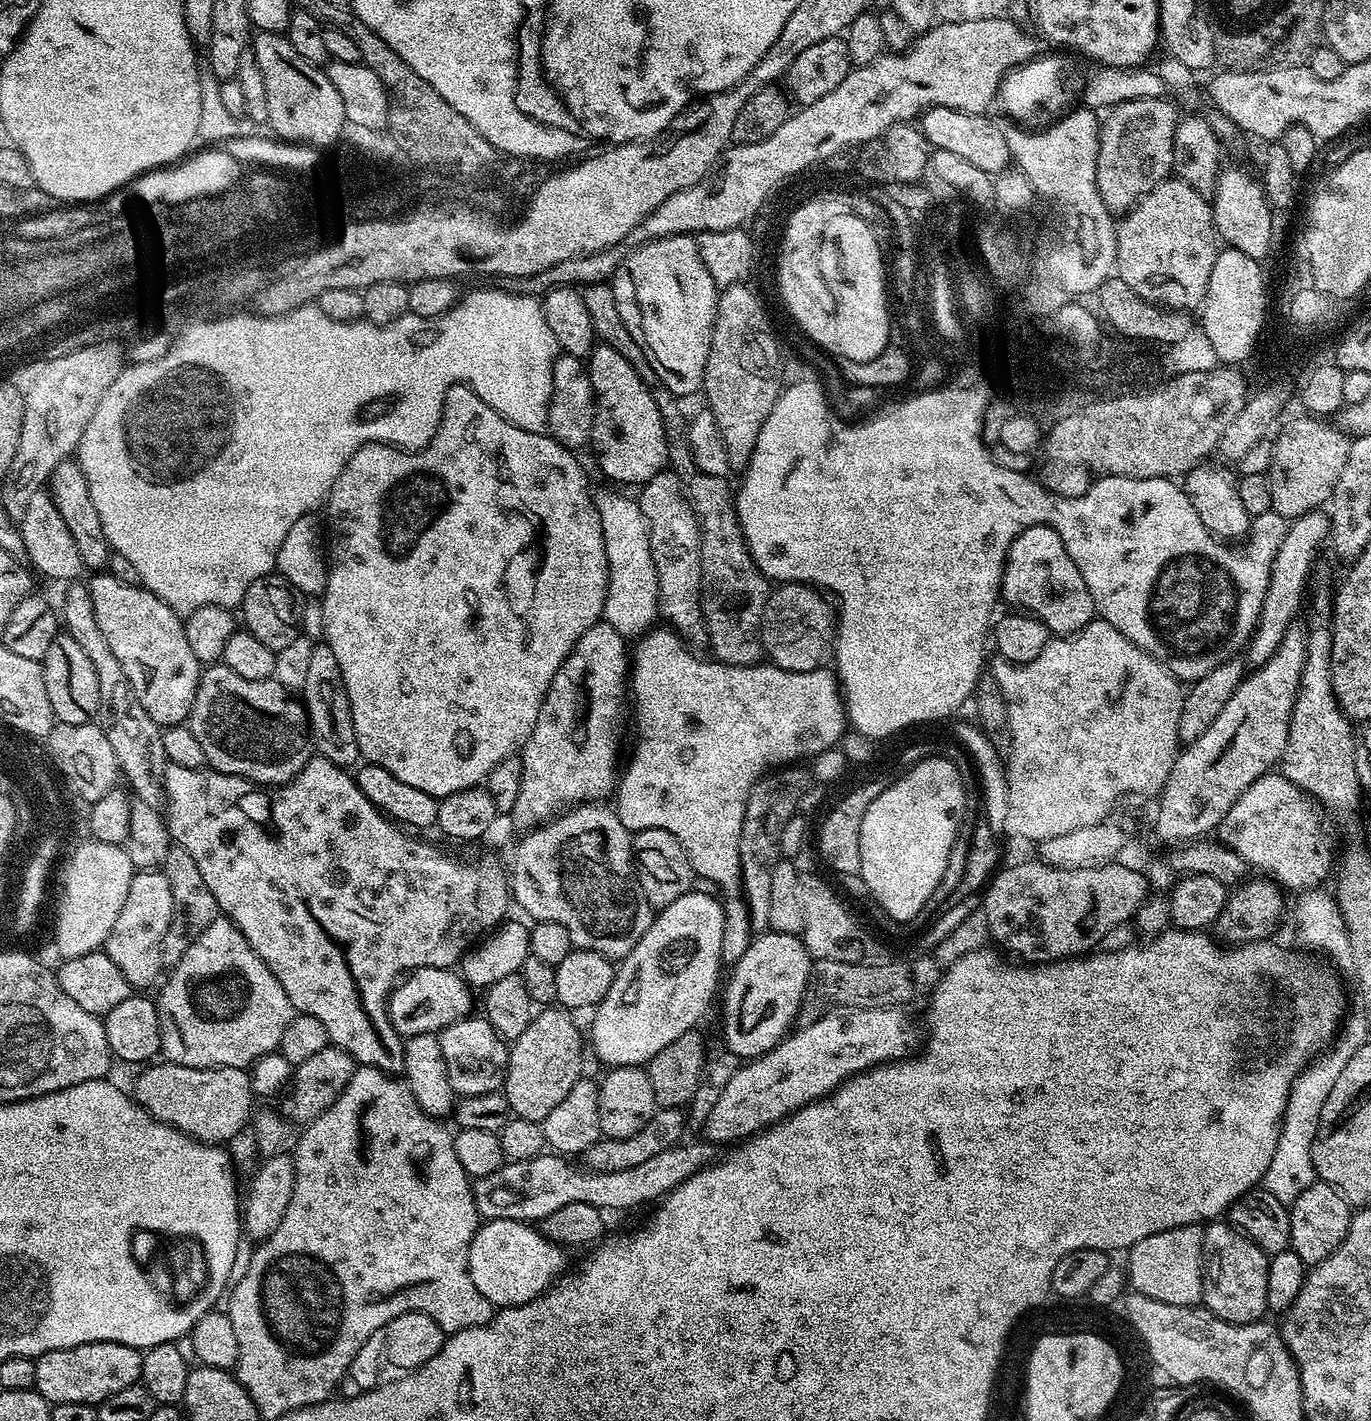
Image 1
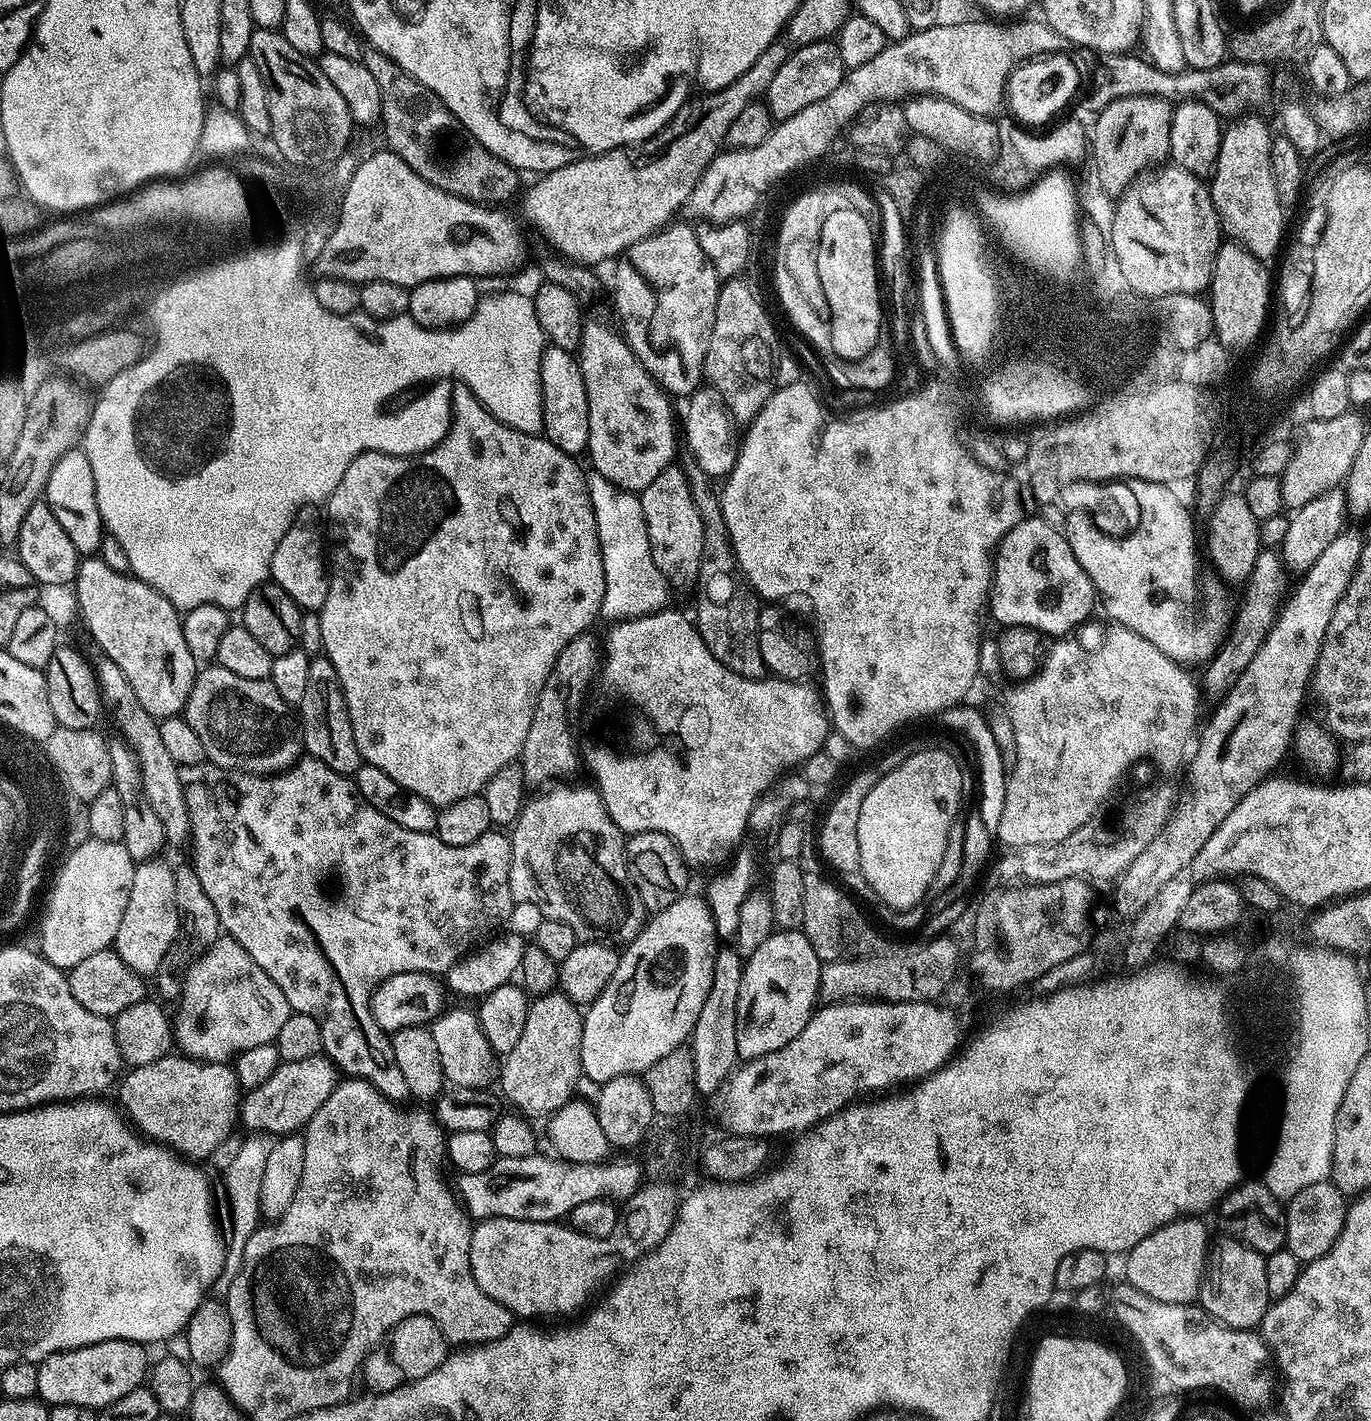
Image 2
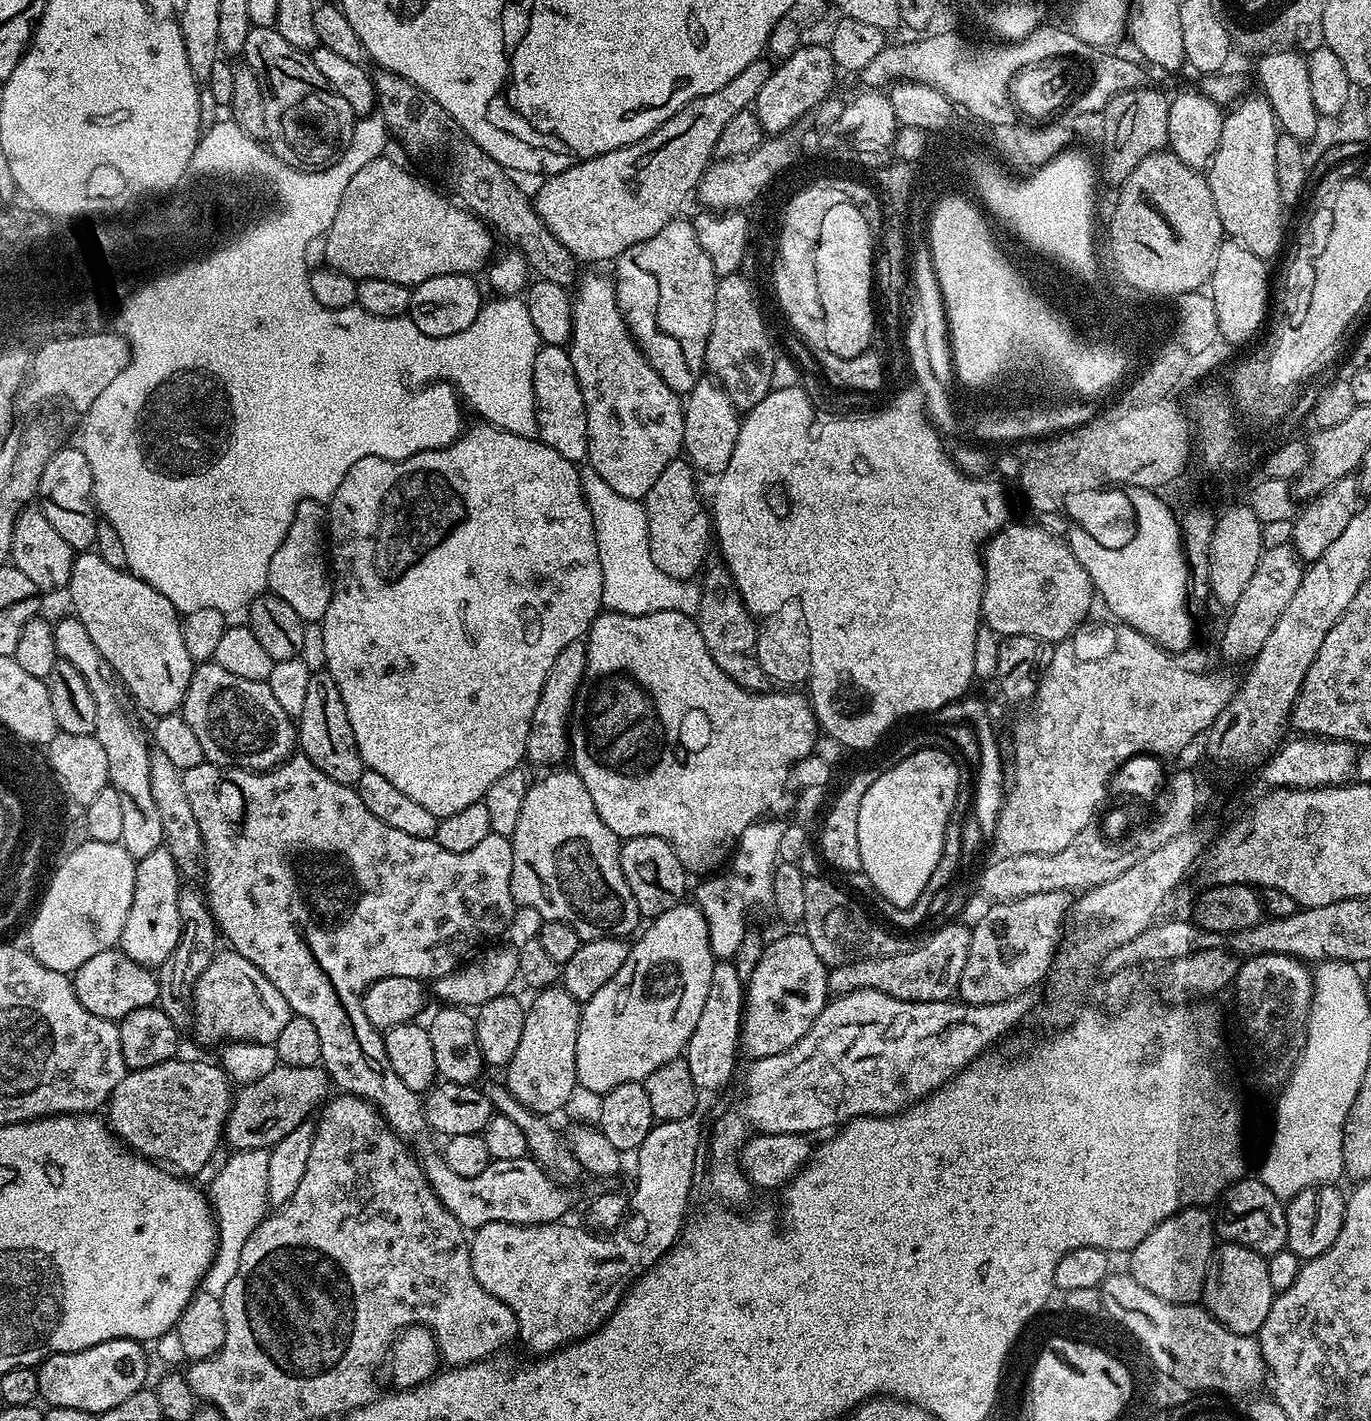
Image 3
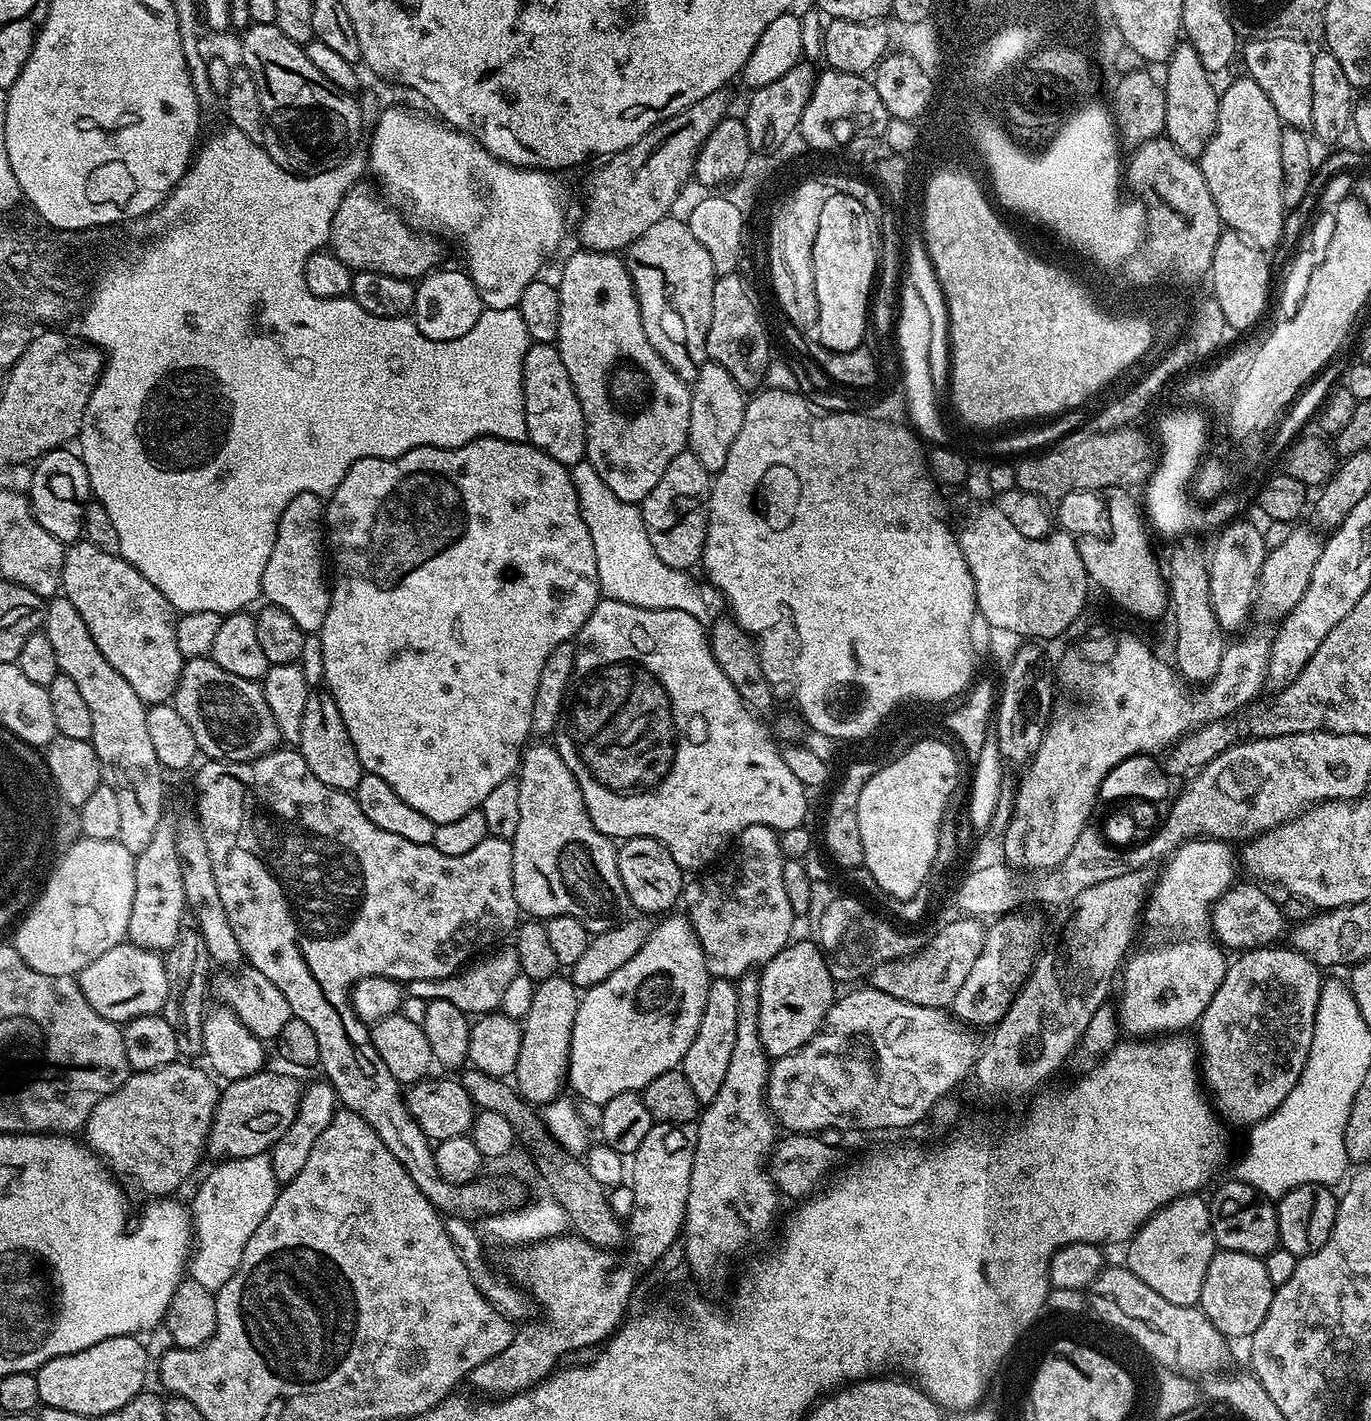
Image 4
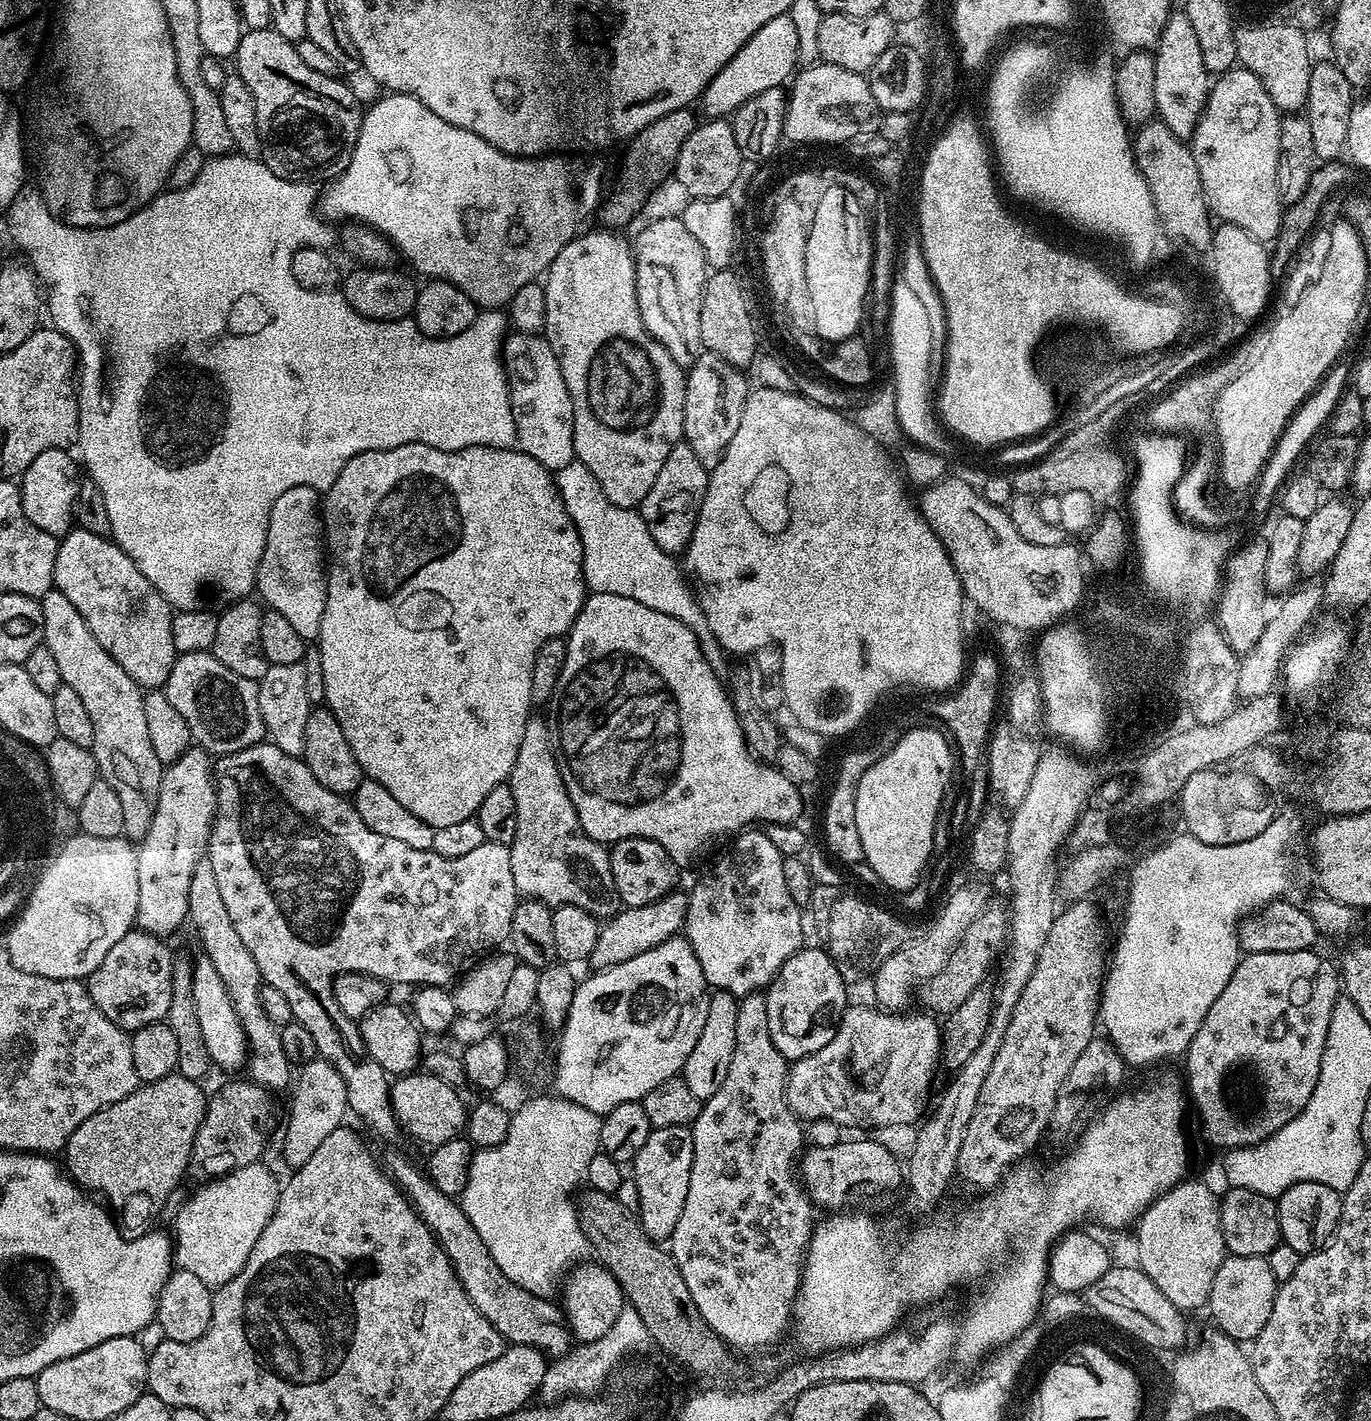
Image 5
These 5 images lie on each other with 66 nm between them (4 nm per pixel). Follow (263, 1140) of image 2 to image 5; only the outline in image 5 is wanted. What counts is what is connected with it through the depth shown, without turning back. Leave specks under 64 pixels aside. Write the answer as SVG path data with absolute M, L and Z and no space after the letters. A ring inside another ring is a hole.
M261 1161L216 1177L191 1193L174 1221L175 1263L202 1280L211 1290L220 1288L241 1272L254 1242L268 1225L277 1206L280 1182Z

